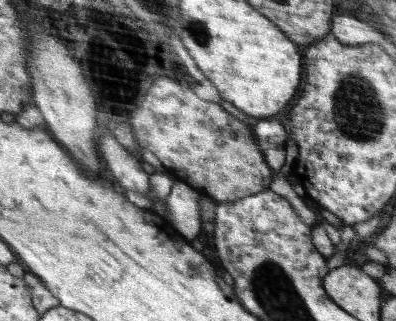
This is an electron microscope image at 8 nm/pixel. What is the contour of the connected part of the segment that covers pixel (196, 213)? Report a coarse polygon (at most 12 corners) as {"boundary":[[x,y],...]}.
{"boundary":[[174,182],[164,218],[188,240],[201,231],[198,192]]}

